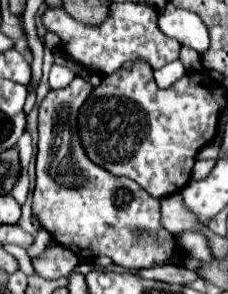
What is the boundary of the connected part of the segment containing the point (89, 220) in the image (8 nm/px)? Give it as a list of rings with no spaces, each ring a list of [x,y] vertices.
[[[74,77],[64,89],[50,89],[40,103],[36,189],[32,213],[54,241],[74,251],[80,259],[108,255],[124,269],[142,269],[178,263],[176,242],[160,225],[160,201],[148,195],[128,177],[116,177],[92,163],[78,135],[78,111],[92,91],[92,85]]]

